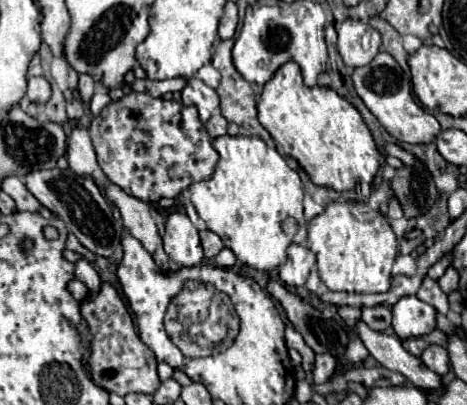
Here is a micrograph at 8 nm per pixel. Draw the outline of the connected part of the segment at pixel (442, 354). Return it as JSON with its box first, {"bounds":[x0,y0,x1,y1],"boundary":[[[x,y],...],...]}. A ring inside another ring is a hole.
{"bounds":[421,345,449,375],"boundary":[[[429,345],[423,355],[421,361],[435,373],[439,375],[447,375],[449,373],[449,351],[441,345]]]}

